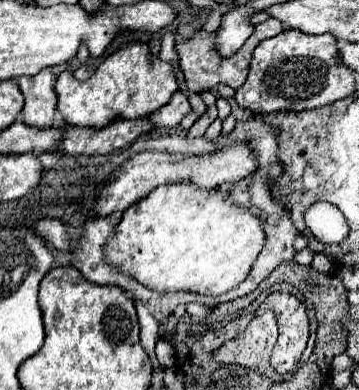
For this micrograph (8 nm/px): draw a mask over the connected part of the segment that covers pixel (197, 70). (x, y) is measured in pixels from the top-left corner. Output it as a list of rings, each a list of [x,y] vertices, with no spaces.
[[[266,19],[258,25],[254,25],[254,31],[252,35],[246,39],[246,43],[230,57],[222,57],[218,55],[218,49],[214,47],[214,39],[216,39],[216,33],[208,33],[204,27],[196,29],[194,35],[186,41],[180,41],[174,45],[176,53],[178,53],[178,59],[180,59],[180,69],[184,73],[184,79],[186,79],[186,85],[188,85],[188,91],[210,91],[212,87],[224,83],[224,85],[230,85],[232,89],[238,89],[244,85],[246,81],[246,75],[248,75],[248,65],[250,65],[250,59],[252,59],[252,51],[256,49],[256,45],[262,41],[262,39],[268,39],[268,37],[274,37],[278,35],[280,31],[284,31],[282,23],[278,19]]]

